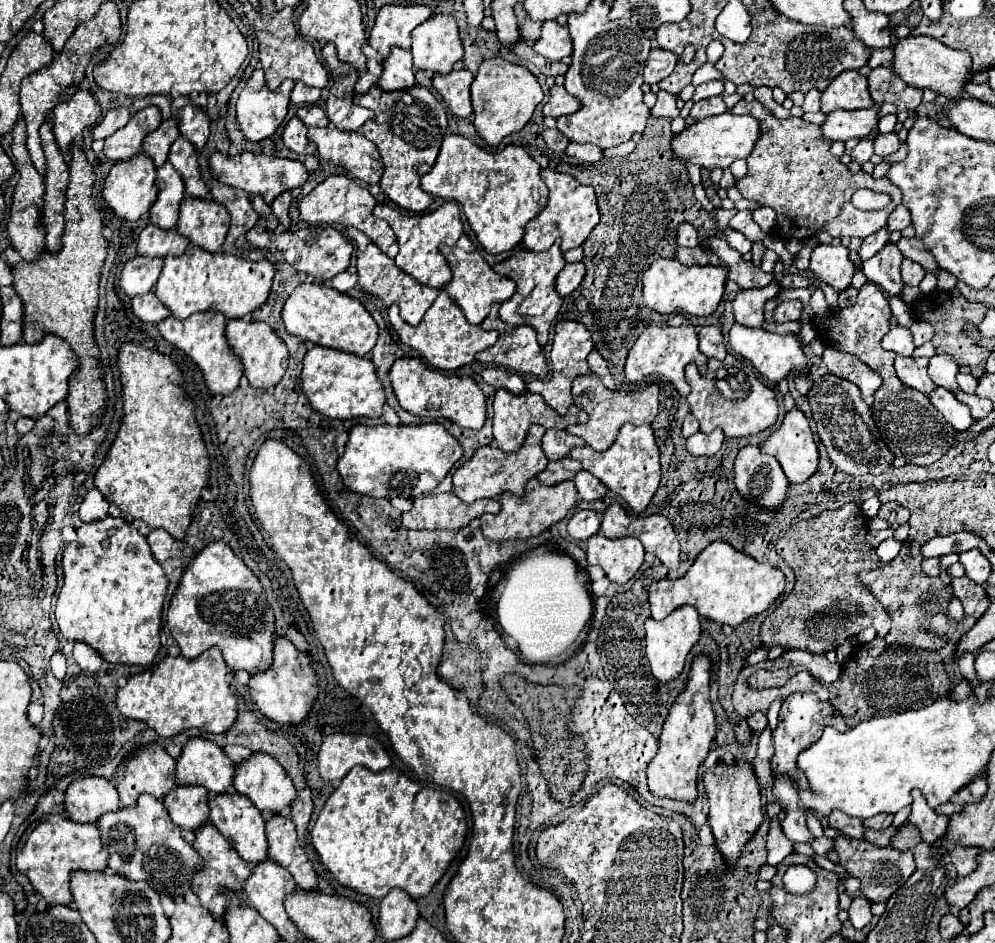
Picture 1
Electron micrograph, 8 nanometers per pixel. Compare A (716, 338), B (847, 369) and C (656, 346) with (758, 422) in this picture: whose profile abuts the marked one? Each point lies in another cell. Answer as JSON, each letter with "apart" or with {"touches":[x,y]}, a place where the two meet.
{"A":{"touches":[718,358]},"B":"apart","C":{"touches":[698,371]}}

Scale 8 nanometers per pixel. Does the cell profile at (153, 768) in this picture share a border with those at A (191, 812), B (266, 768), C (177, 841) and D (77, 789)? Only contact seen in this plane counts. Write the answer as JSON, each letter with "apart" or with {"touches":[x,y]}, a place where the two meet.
{"A":{"touches":[168,792]},"B":"apart","C":{"touches":[138,796]},"D":{"touches":[116,791]}}

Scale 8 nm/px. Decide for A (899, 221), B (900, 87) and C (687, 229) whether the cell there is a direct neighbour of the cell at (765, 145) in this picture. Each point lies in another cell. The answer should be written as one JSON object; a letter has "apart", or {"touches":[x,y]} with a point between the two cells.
{"A":{"touches":[890,214]},"B":"apart","C":"apart"}

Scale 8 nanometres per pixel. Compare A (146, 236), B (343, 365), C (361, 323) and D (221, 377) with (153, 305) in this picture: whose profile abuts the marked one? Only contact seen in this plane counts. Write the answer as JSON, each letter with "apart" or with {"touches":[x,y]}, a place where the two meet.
{"A":"apart","B":"apart","C":"apart","D":{"touches":[163,319]}}

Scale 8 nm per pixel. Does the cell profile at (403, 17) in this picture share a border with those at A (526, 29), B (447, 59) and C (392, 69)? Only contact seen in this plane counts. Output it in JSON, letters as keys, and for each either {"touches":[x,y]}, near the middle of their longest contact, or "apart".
{"A":"apart","B":{"touches":[416,26]},"C":{"touches":[395,46]}}

